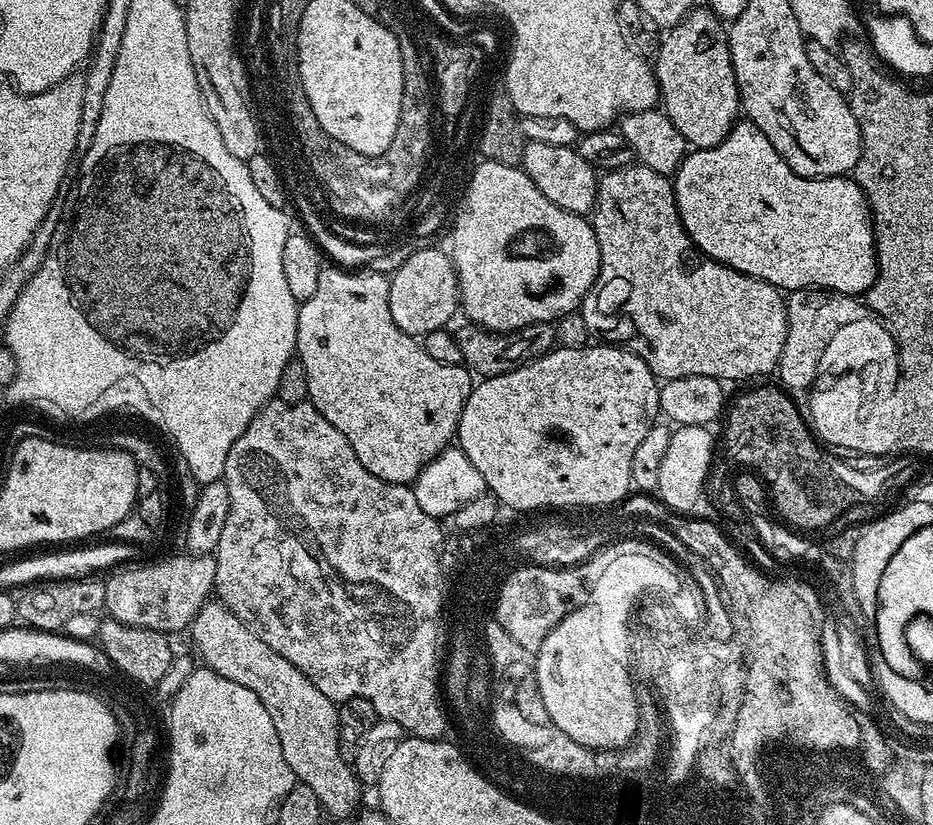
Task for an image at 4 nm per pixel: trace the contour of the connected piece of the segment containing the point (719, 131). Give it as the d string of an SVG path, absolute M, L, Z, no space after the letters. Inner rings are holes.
M696 6L681 18L680 23L667 29L665 36L659 41L659 51L654 57L654 71L660 82L662 111L670 118L670 122L674 122L674 128L693 149L718 146L731 134L742 112L740 90L736 85L725 25L711 8Z

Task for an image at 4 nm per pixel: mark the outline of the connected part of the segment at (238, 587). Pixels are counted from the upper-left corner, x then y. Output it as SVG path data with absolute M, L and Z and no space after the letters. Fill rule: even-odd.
M277 398L269 400L230 446L222 479L230 494L230 508L226 514L226 524L222 526L222 538L218 538L214 553L215 599L226 605L250 630L254 630L254 634L258 634L258 638L262 638L262 642L274 650L274 654L282 654L286 662L302 670L302 674L306 674L306 678L310 678L310 682L314 682L314 686L318 686L326 698L334 702L343 702L355 696L366 698L374 706L379 719L398 722L408 736L423 740L441 739L447 733L444 731L448 728L449 716L442 699L442 639L438 636L437 625L440 596L436 596L436 544L445 531L440 525L441 521L418 506L416 493L409 485L388 484L370 474L370 470L358 462L354 446L350 446L348 439L337 428L330 426L330 422L326 422L326 418L311 402L287 404ZM400 634L410 634L410 646L404 652L400 650Z

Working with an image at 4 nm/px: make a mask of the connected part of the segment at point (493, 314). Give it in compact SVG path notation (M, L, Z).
M484 160L473 172L470 172L470 179L473 181L469 197L470 210L464 214L463 219L454 220L456 229L452 232L452 248L450 247L452 264L456 268L456 281L460 283L460 308L472 319L469 321L473 325L487 328L489 332L513 332L531 324L552 324L560 317L577 311L583 305L585 294L592 289L596 275L600 273L598 238L594 234L591 223L581 213L567 212L554 206L554 202L550 202L550 198L546 198L546 194L542 194L536 189L534 182L530 182L523 167L506 166L493 160Z

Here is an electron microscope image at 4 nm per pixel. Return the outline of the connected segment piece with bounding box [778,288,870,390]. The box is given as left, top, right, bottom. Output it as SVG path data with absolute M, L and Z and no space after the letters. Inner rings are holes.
M797 288L787 293L788 329L778 365L779 383L785 389L811 389L820 380L817 374L812 374L812 366L816 366L816 359L822 354L822 346L829 341L837 323L870 314L867 305L861 301L859 304L856 300L859 299L852 294L827 292L818 288Z

